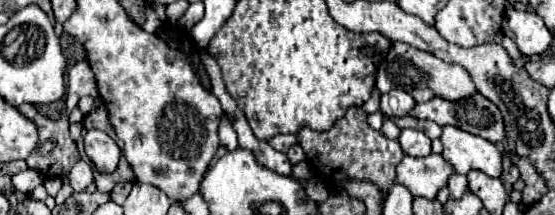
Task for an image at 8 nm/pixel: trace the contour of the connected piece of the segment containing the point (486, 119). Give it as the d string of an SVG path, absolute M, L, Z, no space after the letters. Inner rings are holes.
M479 92L475 96L467 96L467 100L443 100L439 96L433 96L429 102L425 104L417 104L413 108L413 116L415 118L425 118L425 120L433 120L439 126L455 126L455 128L463 128L465 132L483 136L485 140L491 140L493 144L499 144L505 140L505 124L503 124L503 116L499 112L499 108L495 104L491 104L491 100L487 100L485 96L481 96Z

